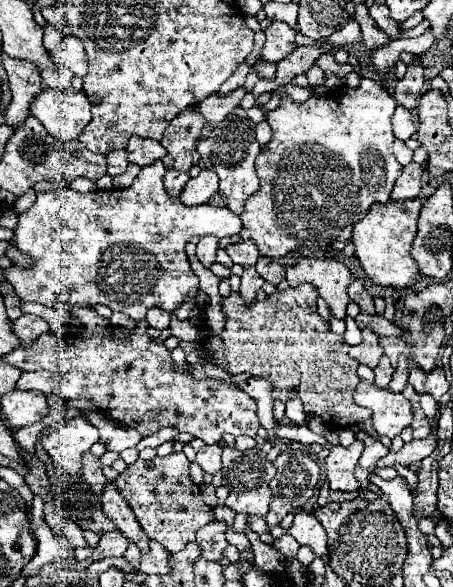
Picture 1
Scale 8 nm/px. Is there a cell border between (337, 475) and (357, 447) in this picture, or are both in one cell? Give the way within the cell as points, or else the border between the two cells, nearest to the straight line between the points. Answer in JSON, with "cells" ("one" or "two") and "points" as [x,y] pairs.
{"cells":"one","points":[[336,474]]}

